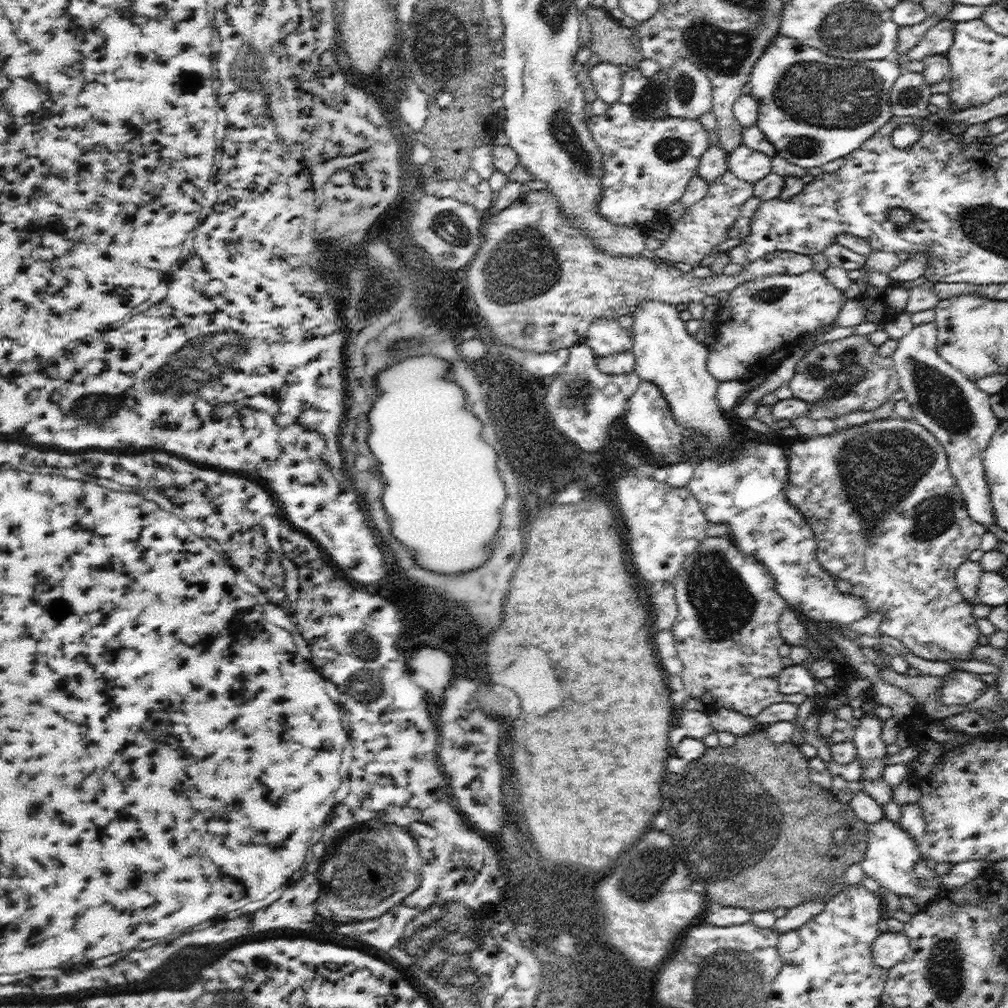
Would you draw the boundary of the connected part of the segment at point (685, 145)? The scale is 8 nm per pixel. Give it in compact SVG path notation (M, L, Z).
M611 104L605 114L589 116L587 126L591 138L597 142L597 150L603 156L603 198L601 198L601 214L613 224L633 226L643 234L649 232L653 222L665 222L665 208L679 200L685 192L685 186L695 176L699 158L709 146L707 130L695 118L665 118L665 120L635 120L631 116L631 108L627 104Z

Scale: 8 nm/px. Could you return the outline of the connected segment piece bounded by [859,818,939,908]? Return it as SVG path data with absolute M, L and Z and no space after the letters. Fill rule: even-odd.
M881 818L879 822L869 822L867 830L865 830L865 836L867 836L867 850L859 860L859 866L863 868L863 872L867 876L871 876L873 880L877 880L881 884L881 890L883 888L891 890L897 896L899 894L909 894L915 900L917 908L925 908L927 902L931 902L939 890L937 888L919 888L919 886L915 886L919 878L915 876L913 868L921 860L917 842L901 828L899 822L891 822L887 818Z

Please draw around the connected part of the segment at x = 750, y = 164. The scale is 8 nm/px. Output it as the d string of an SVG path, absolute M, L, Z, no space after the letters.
M739 144L731 154L727 154L727 170L737 178L753 184L771 172L771 160L755 150L749 150L745 144Z

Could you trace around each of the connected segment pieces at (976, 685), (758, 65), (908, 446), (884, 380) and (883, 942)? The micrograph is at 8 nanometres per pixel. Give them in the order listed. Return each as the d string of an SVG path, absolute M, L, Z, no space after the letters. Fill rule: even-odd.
M953 670L947 674L941 674L941 686L937 688L937 702L941 706L951 708L951 706L967 706L975 698L979 698L991 684L985 684L979 674L963 672L963 670Z
M777 36L775 42L769 44L765 54L761 54L761 58L755 62L749 78L751 98L759 102L757 126L773 144L777 156L793 166L811 168L845 158L893 118L889 106L889 90L897 82L901 72L901 64L889 58L863 62L831 58L819 50L813 50L811 46Z
M881 418L875 422L867 422L861 426L851 426L847 430L841 432L833 432L833 434L825 434L825 436L815 436L809 442L803 444L793 444L787 450L787 458L789 458L789 488L787 488L787 500L797 508L797 512L803 516L803 520L807 522L807 526L813 532L813 538L817 542L817 564L823 568L823 572L829 574L829 578L833 578L835 582L849 582L851 584L851 592L853 596L861 598L867 606L867 614L881 614L881 624L879 624L879 632L901 642L905 648L909 648L913 654L925 658L925 660L933 660L933 662L941 662L941 660L971 660L971 652L977 648L977 636L979 636L979 628L977 628L977 618L973 618L971 608L973 604L957 590L955 584L955 572L957 568L967 562L967 556L971 550L979 548L979 542L983 538L983 534L987 532L987 528L979 526L977 522L973 522L965 510L963 504L963 496L959 492L959 486L953 478L953 474L949 472L947 466L947 452L945 448L935 440L935 436L923 428L921 424L917 424L915 420L905 420L905 418Z
M851 334L837 342L823 342L821 346L809 350L809 354L797 362L789 388L793 398L813 404L809 412L811 420L827 416L845 418L849 412L875 410L885 404L885 400L899 390L899 378L891 358L881 358L877 346L869 344L865 336Z
M885 932L879 934L879 938L875 938L873 942L873 962L881 968L881 970L891 970L895 964L899 964L903 960L903 956L909 952L909 938L905 934L897 934L897 932Z

